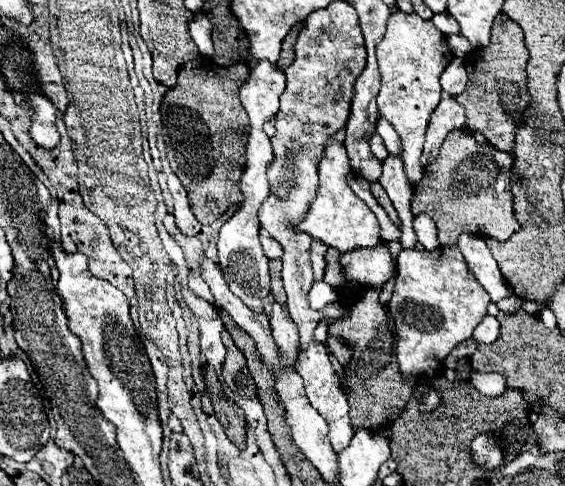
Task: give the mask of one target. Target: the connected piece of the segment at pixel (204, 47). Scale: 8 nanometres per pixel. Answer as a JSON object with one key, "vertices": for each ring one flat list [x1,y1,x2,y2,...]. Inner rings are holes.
{"vertices":[[197,17,189,23,189,33,193,37,193,43,197,45,201,55,213,57,213,41,211,41,211,23,205,17]]}

